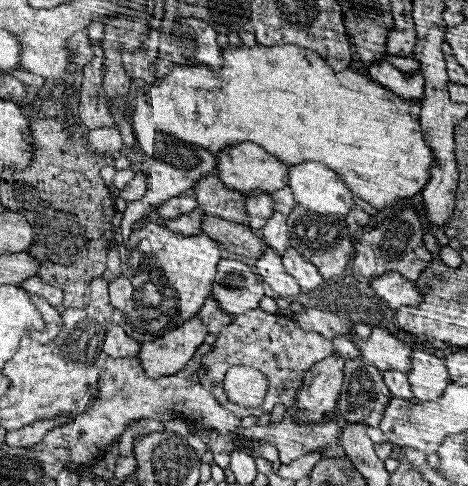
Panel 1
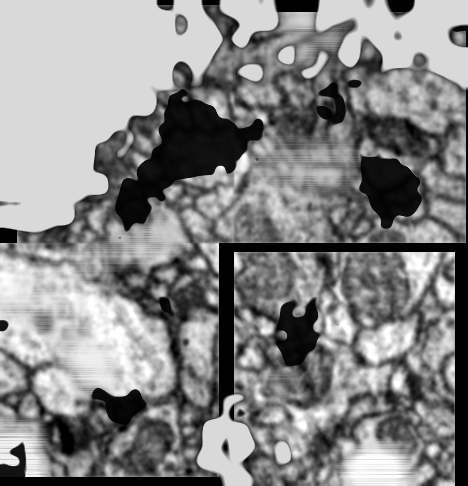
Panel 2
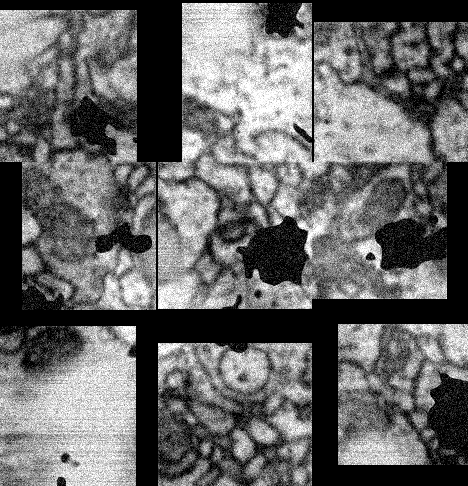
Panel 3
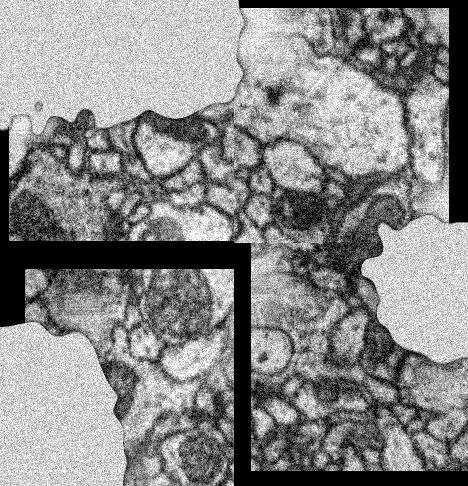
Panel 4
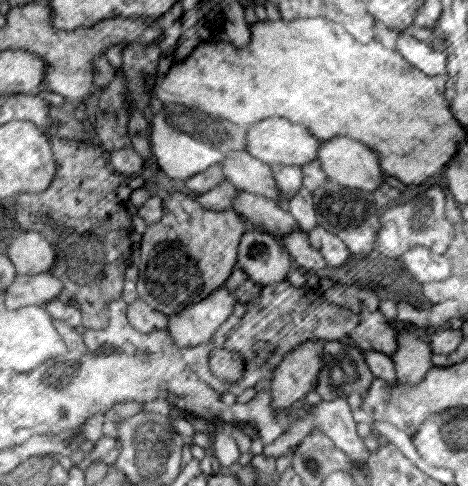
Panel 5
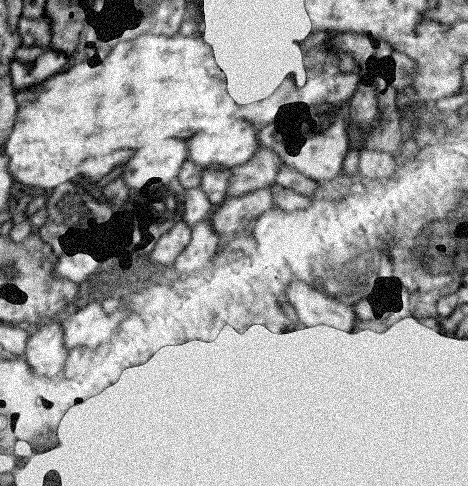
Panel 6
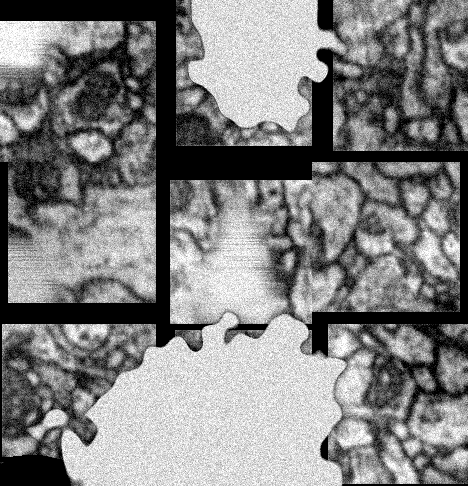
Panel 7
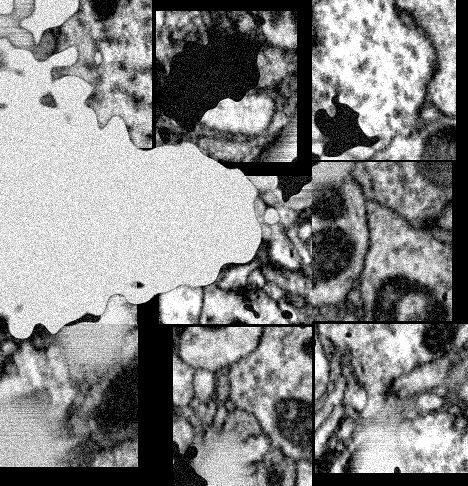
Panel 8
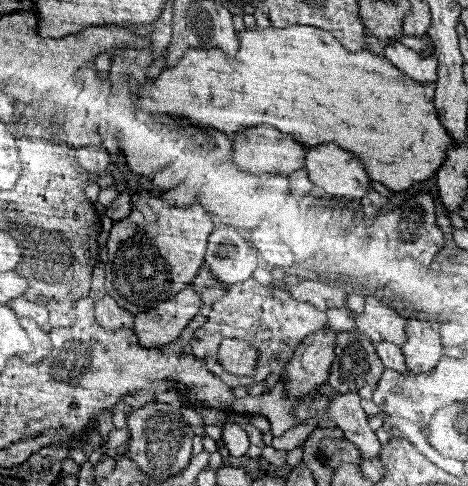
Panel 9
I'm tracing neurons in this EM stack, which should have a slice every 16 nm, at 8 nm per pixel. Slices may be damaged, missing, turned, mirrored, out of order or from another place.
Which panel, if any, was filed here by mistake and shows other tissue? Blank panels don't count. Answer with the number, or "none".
8

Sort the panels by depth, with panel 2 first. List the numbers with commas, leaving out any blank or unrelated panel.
2, 4, 3, 7, 6, 1, 9, 5

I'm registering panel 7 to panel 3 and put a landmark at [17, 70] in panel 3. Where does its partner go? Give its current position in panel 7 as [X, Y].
[367, 40]

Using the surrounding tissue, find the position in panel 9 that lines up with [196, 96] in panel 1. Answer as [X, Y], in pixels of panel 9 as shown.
[211, 77]

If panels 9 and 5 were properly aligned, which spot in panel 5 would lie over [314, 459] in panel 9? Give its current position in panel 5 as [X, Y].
[303, 467]

